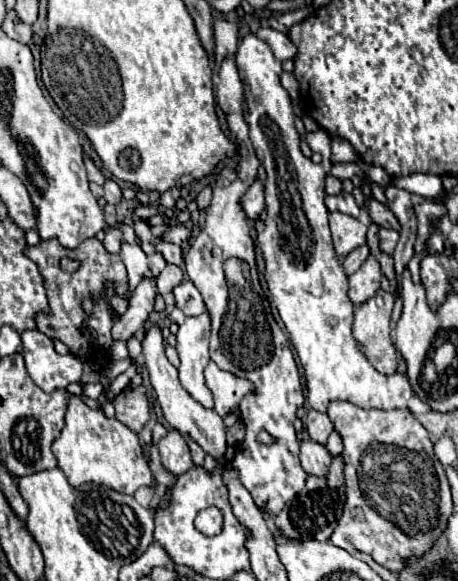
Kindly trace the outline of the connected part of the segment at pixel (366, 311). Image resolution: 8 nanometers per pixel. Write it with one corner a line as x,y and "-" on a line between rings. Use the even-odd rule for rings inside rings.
380,289
354,311
352,335
364,357
382,375
396,373
396,349
392,349
390,341
390,315
394,301
394,293

